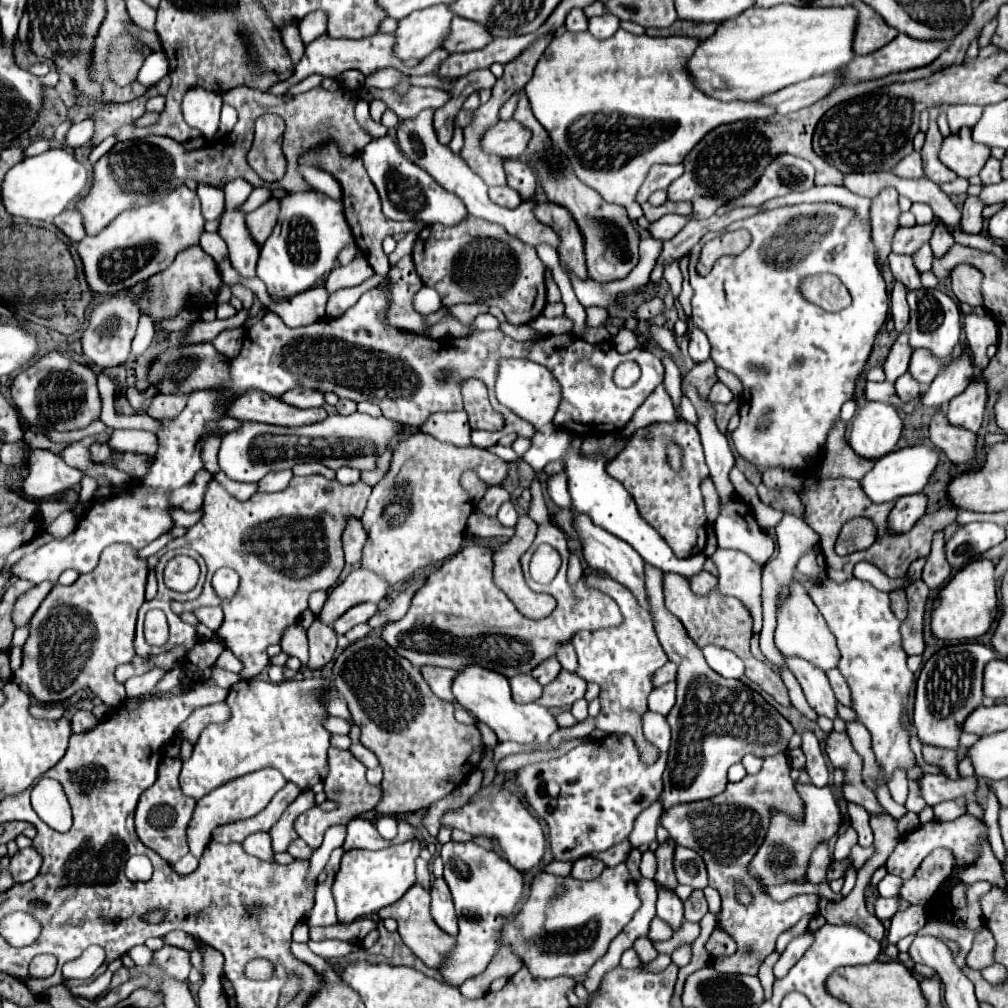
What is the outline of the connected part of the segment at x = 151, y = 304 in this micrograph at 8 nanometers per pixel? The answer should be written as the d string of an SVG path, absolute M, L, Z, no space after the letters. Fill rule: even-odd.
M192 245L188 249L184 249L182 253L178 253L178 257L174 259L174 263L164 269L162 273L154 275L146 285L150 287L146 293L142 291L142 285L138 285L136 289L140 291L140 309L150 309L150 317L154 321L154 329L156 333L160 333L160 341L166 341L168 331L162 329L160 321L168 319L168 317L176 317L180 313L180 305L188 305L188 307L198 307L198 303L212 303L216 297L216 291L220 287L222 279L218 275L216 263L214 259L200 247L200 245Z

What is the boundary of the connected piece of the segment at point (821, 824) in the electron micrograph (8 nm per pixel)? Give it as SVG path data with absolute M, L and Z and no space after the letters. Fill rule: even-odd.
M796 781L794 787L798 789L800 799L804 801L804 817L798 821L798 819L790 817L788 813L772 809L768 833L766 833L760 849L756 851L754 859L748 865L748 873L752 877L756 877L762 885L780 885L780 883L800 881L806 875L812 851L820 843L826 843L840 829L840 809L834 801L830 787L820 789L812 783L800 783L800 781Z

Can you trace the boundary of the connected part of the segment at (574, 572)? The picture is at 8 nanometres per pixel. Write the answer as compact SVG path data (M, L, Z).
M572 555L570 563L568 563L568 583L576 583L582 575L584 575L584 571L582 571L580 559L576 555Z

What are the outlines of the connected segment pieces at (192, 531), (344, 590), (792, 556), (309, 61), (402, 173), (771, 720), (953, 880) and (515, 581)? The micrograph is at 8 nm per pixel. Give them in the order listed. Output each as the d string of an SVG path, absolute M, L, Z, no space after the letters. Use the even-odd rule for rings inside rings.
M308 475L308 477L292 477L290 485L276 493L254 493L248 501L238 501L226 489L212 479L204 493L202 503L202 519L186 531L184 537L178 537L170 541L162 551L148 557L148 591L146 597L152 599L156 595L156 577L154 567L158 559L164 555L164 551L176 549L176 547L190 547L202 555L208 567L208 579L204 583L202 593L188 603L178 603L180 613L192 611L194 607L222 607L224 621L216 629L216 637L224 643L228 651L232 651L244 665L240 671L240 679L256 677L266 665L268 665L268 645L280 643L280 635L288 625L298 623L302 611L308 607L308 595L316 589L330 589L338 583L338 577L344 567L344 551L342 551L342 529L346 525L346 517L362 517L366 501L370 495L370 487L364 481L358 481L356 485L342 485L336 479L330 481L322 475ZM220 567L230 567L240 577L240 587L236 595L230 601L222 601L214 587L212 587L212 575Z
M358 567L352 571L334 591L328 595L322 611L316 615L324 625L332 625L340 615L344 615L350 607L358 603L380 603L388 593L386 581L374 577L374 573L366 573L366 569Z
M783 512L783 518L780 523L775 527L776 532L776 545L779 547L778 555L774 559L770 559L766 565L764 565L764 571L762 571L762 605L764 605L764 629L760 633L760 649L764 653L766 659L770 659L774 665L782 665L786 667L782 655L778 653L776 645L774 645L774 629L776 629L776 599L778 599L778 593L784 585L788 585L794 575L796 575L796 563L800 561L800 557L804 553L808 553L818 541L820 541L820 535L810 527L806 525L802 519L794 517L792 513Z
M374 33L370 37L362 37L362 39L332 39L332 37L318 37L314 39L310 45L306 45L306 53L302 57L302 61L296 65L294 75L286 81L286 83L278 83L270 89L270 93L274 95L282 95L288 85L294 85L302 79L306 79L308 75L322 75L322 77L338 77L340 73L348 71L348 69L358 69L364 75L370 75L382 67L398 67L398 59L392 53L394 47L394 35L384 35L384 33Z
M384 135L380 139L370 141L362 153L360 159L364 163L366 173L370 175L374 187L378 189L380 201L382 201L382 211L388 219L392 221L424 221L426 225L446 225L446 227L454 227L462 221L466 221L470 217L466 205L462 203L462 199L446 189L442 189L434 177L430 177L424 169L420 169L418 165L414 165L410 159L406 159L402 155L402 151L398 149L394 137Z
M646 563L644 567L646 573L646 599L650 605L650 615L654 619L654 631L668 653L668 659L674 661L678 667L678 695L676 695L676 705L666 717L670 727L672 727L672 745L670 745L670 757L668 757L668 767L664 771L664 793L660 795L660 801L664 803L664 809L670 805L678 803L688 803L688 801L698 801L698 799L710 799L720 795L726 785L728 785L728 767L734 763L740 763L744 755L752 753L756 757L770 757L778 753L788 751L788 741L794 735L794 727L770 705L764 701L764 697L756 691L752 691L748 685L744 685L738 679L724 679L716 671L712 671L706 665L706 659L698 645L688 637L684 625L680 623L678 617L674 617L666 605L664 605L664 587L662 587L662 577L664 573L656 569L654 565Z
M962 815L962 817L958 817L958 819L954 819L954 821L948 821L948 823L930 821L930 823L926 823L926 825L916 827L914 831L906 833L906 835L900 839L900 843L898 843L896 849L894 849L894 853L892 853L892 855L888 857L888 861L886 861L886 869L888 869L888 873L892 873L892 875L898 875L898 877L902 877L902 879L910 879L910 877L916 873L916 869L920 867L920 863L924 861L926 855L930 855L930 853L932 853L934 849L938 849L938 847L944 847L944 849L950 849L952 855L954 855L954 867L952 867L952 873L950 873L950 877L948 877L948 885L956 885L956 883L960 883L958 873L978 861L978 857L980 857L978 841L980 841L982 837L986 837L986 835L988 835L986 823L984 823L982 819L972 817L972 815Z
M518 517L518 523L516 523L516 533L514 533L514 537L510 539L510 541L506 541L506 543L502 543L500 547L496 547L496 553L494 553L494 583L512 599L512 603L516 605L516 609L524 615L524 617L528 617L528 619L534 619L534 621L538 621L538 619L544 619L544 617L548 617L552 611L554 611L554 607L556 607L556 599L552 597L552 595L548 595L548 593L536 593L536 591L532 591L528 585L526 585L526 581L524 581L524 575L522 575L522 569L520 569L520 555L527 551L532 545L534 538L537 533L538 526L537 524L530 518Z

